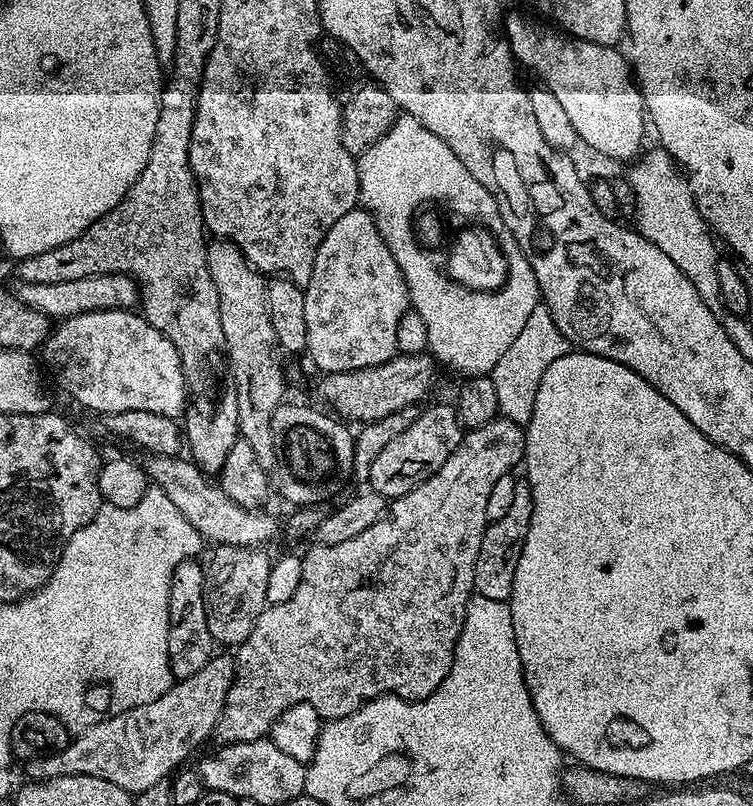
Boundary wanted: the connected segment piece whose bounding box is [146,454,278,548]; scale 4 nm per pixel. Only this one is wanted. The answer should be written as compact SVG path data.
M153 455L152 461L147 461L146 467L151 483L157 488L164 489L166 498L174 502L182 518L194 526L194 530L205 541L213 540L213 545L246 546L259 548L278 536L278 524L275 524L264 510L253 510L238 506L234 498L225 494L224 489L205 476L204 471L188 458L175 456Z

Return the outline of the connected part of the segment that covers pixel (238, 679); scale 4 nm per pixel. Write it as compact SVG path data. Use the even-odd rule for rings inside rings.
M497 418L486 422L486 426L480 426L463 433L458 450L454 450L454 454L450 454L450 458L446 458L446 462L442 462L442 466L438 466L438 470L430 478L426 478L426 482L422 482L418 486L414 486L412 492L408 492L405 496L395 497L387 505L386 511L381 516L378 522L374 522L374 526L370 526L370 530L362 530L362 534L354 534L354 538L346 538L346 542L338 542L337 544L321 544L319 542L313 543L313 548L308 553L303 553L302 556L302 582L298 582L298 590L294 590L294 595L290 597L286 602L278 602L271 606L265 607L264 612L254 622L254 630L250 630L250 634L239 646L235 649L234 659L236 661L236 673L232 679L232 685L230 690L226 694L226 702L224 703L224 709L222 714L218 718L216 723L216 730L214 733L215 739L220 739L221 745L225 744L237 744L238 742L254 742L255 740L265 739L272 731L272 724L277 718L286 711L290 706L295 704L309 704L314 706L314 710L318 710L318 714L325 721L337 720L343 716L348 716L351 712L356 712L367 700L373 700L379 696L401 696L404 700L424 700L427 696L431 696L433 692L436 692L440 688L440 684L450 674L450 666L452 665L452 655L456 649L456 643L458 642L458 634L462 634L462 622L466 618L466 606L468 601L472 599L474 595L474 589L472 583L474 582L474 566L478 562L478 550L482 546L482 534L485 528L488 527L489 521L486 514L486 504L490 499L490 492L494 488L494 482L498 481L498 478L502 478L503 475L511 473L515 464L516 467L523 461L524 458L524 428L519 424L510 422L503 418Z

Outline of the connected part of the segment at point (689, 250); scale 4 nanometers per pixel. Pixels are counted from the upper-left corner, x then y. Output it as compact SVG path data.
M662 147L654 148L653 152L645 151L629 167L633 167L628 172L628 184L636 199L635 227L647 240L654 242L654 246L658 246L658 250L662 250L662 254L666 254L666 258L670 258L670 262L674 262L674 266L678 266L678 270L682 270L682 274L690 278L690 282L694 282L694 290L698 290L707 304L719 305L722 297L716 273L718 255L716 256L717 241L714 233L698 210L696 199L688 185L688 177L684 175L680 165Z

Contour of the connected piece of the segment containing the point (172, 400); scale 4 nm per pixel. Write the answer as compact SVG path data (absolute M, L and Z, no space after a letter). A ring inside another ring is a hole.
M115 308L69 316L66 322L61 324L64 325L57 332L55 329L49 335L42 353L44 352L45 358L48 359L49 366L56 371L57 378L68 387L69 394L84 407L94 412L108 412L107 414L146 410L173 418L179 417L185 411L184 403L187 400L189 403L190 400L190 380L180 360L180 354L174 342L170 342L170 338L150 326L150 322L144 319L143 315L132 310Z

